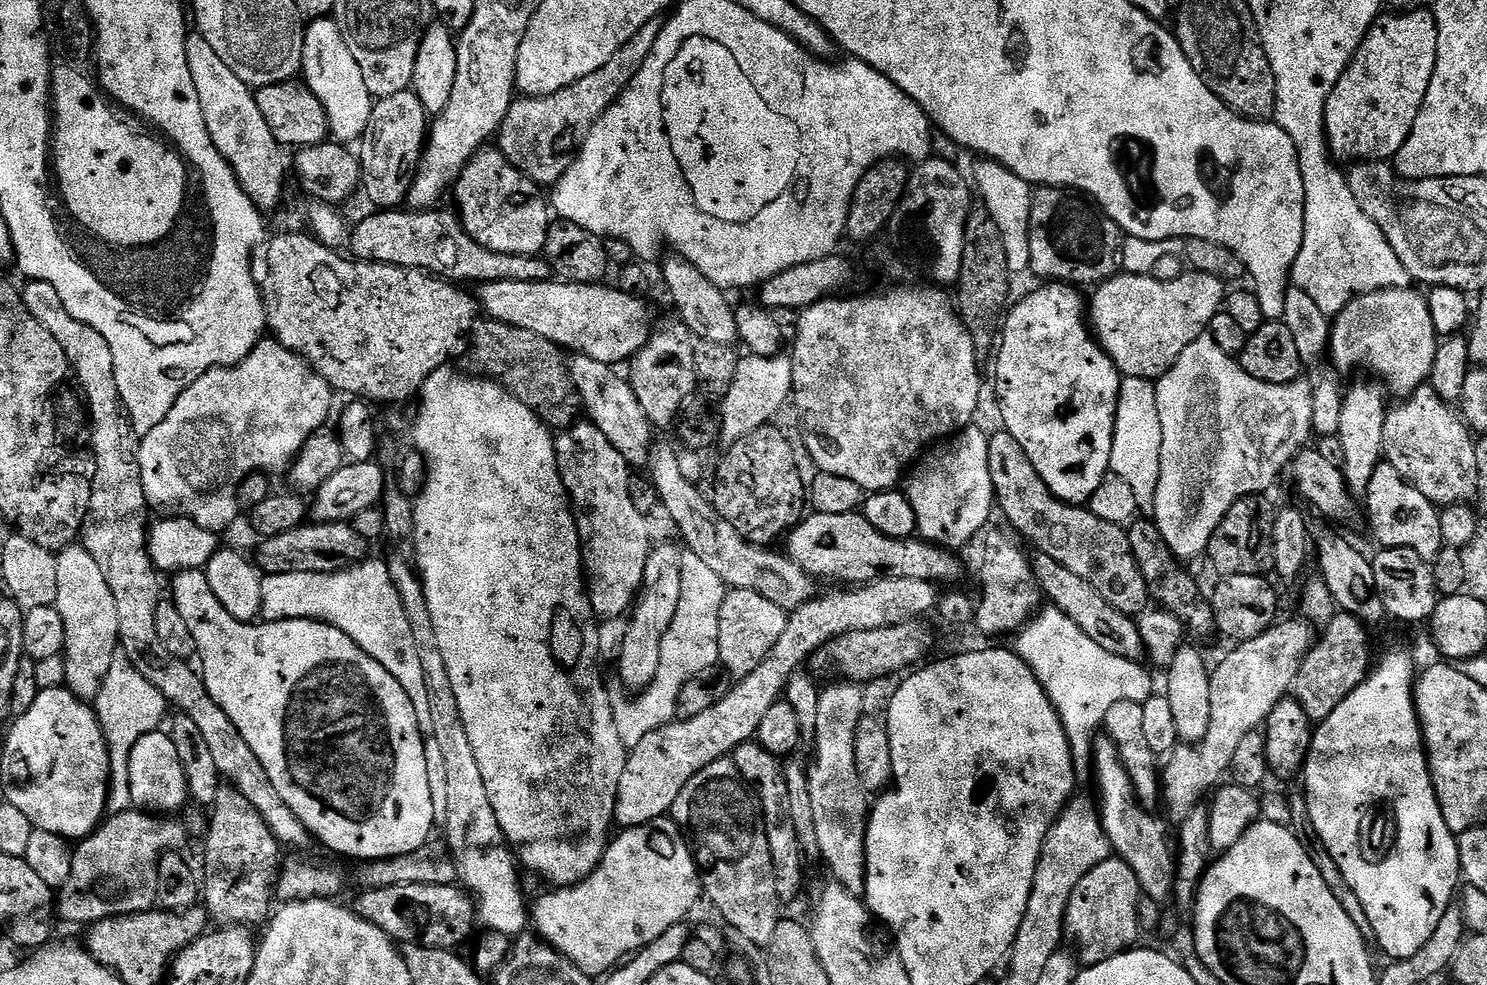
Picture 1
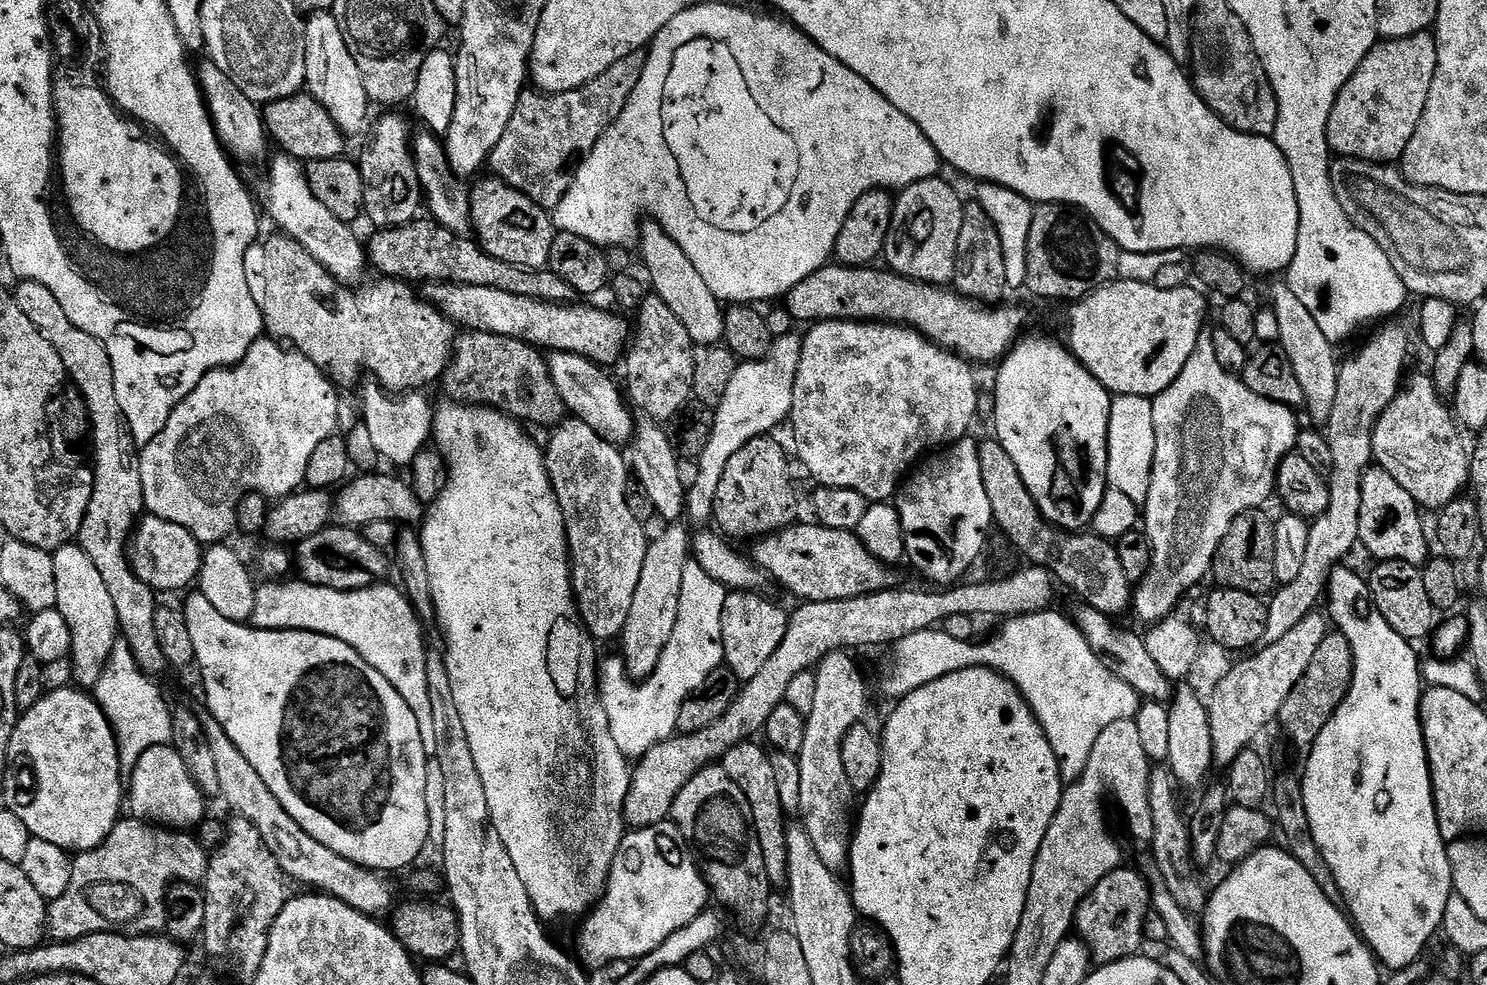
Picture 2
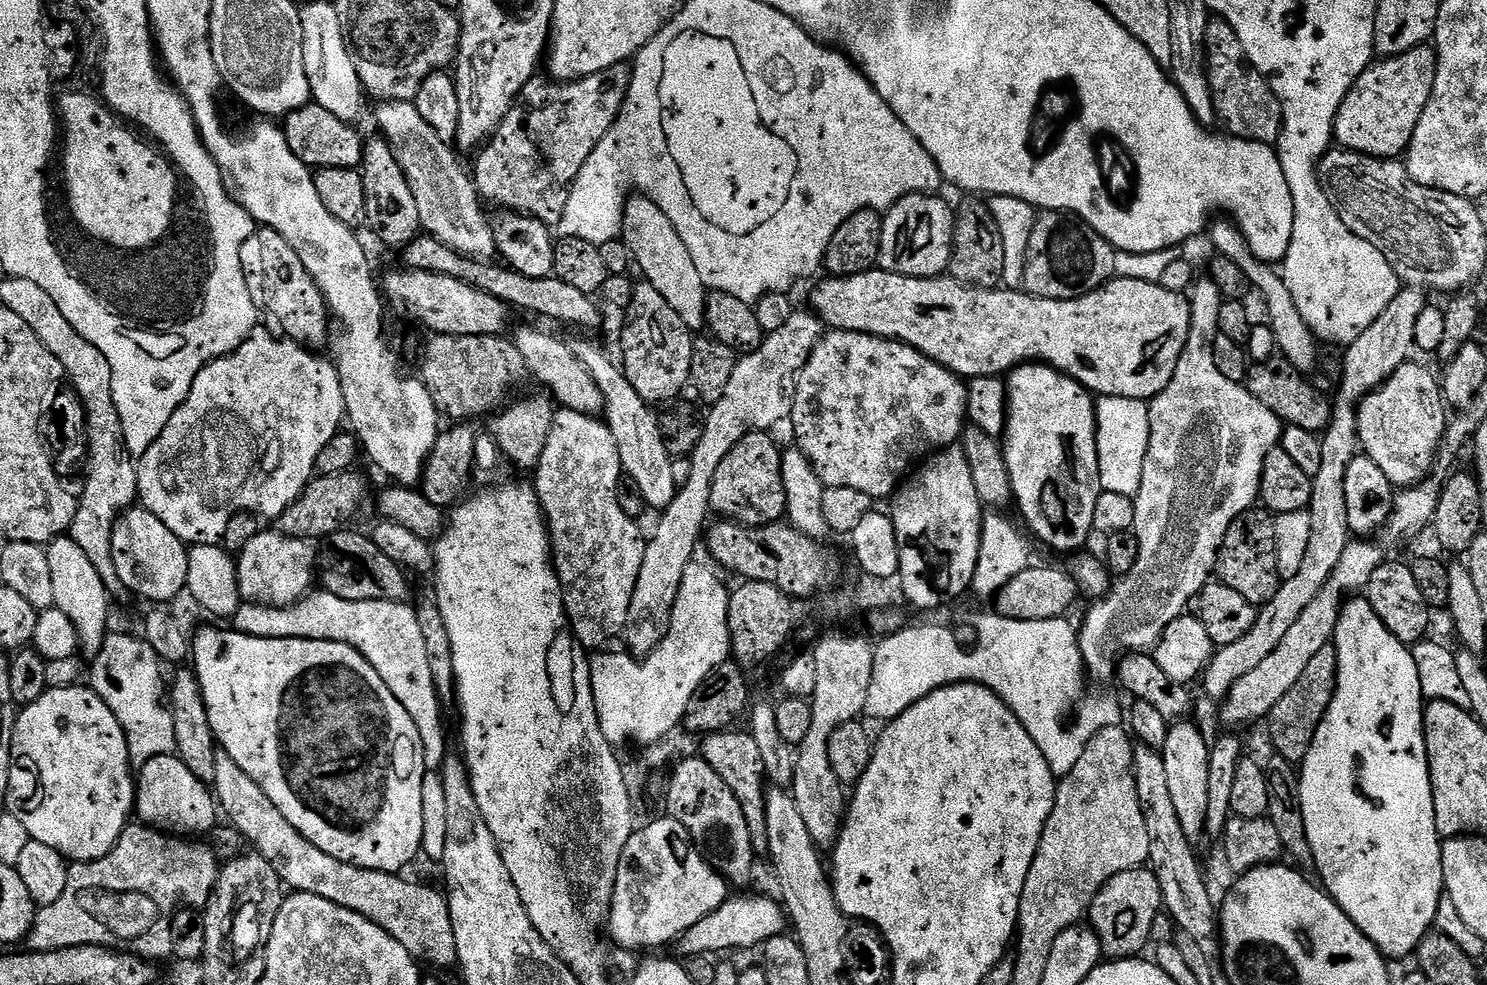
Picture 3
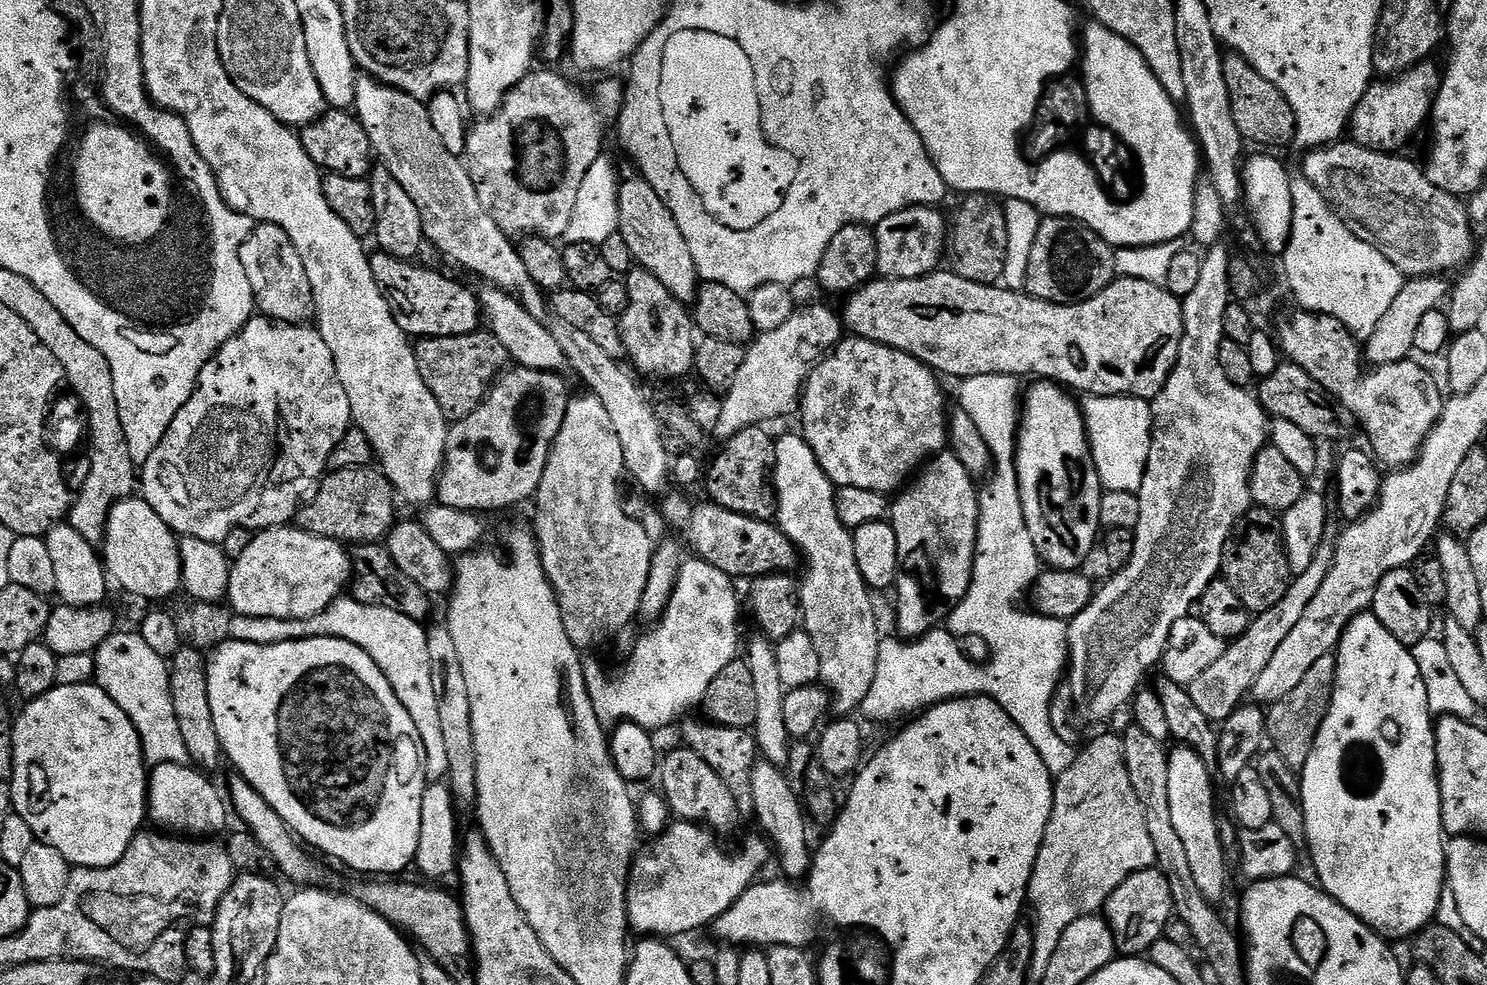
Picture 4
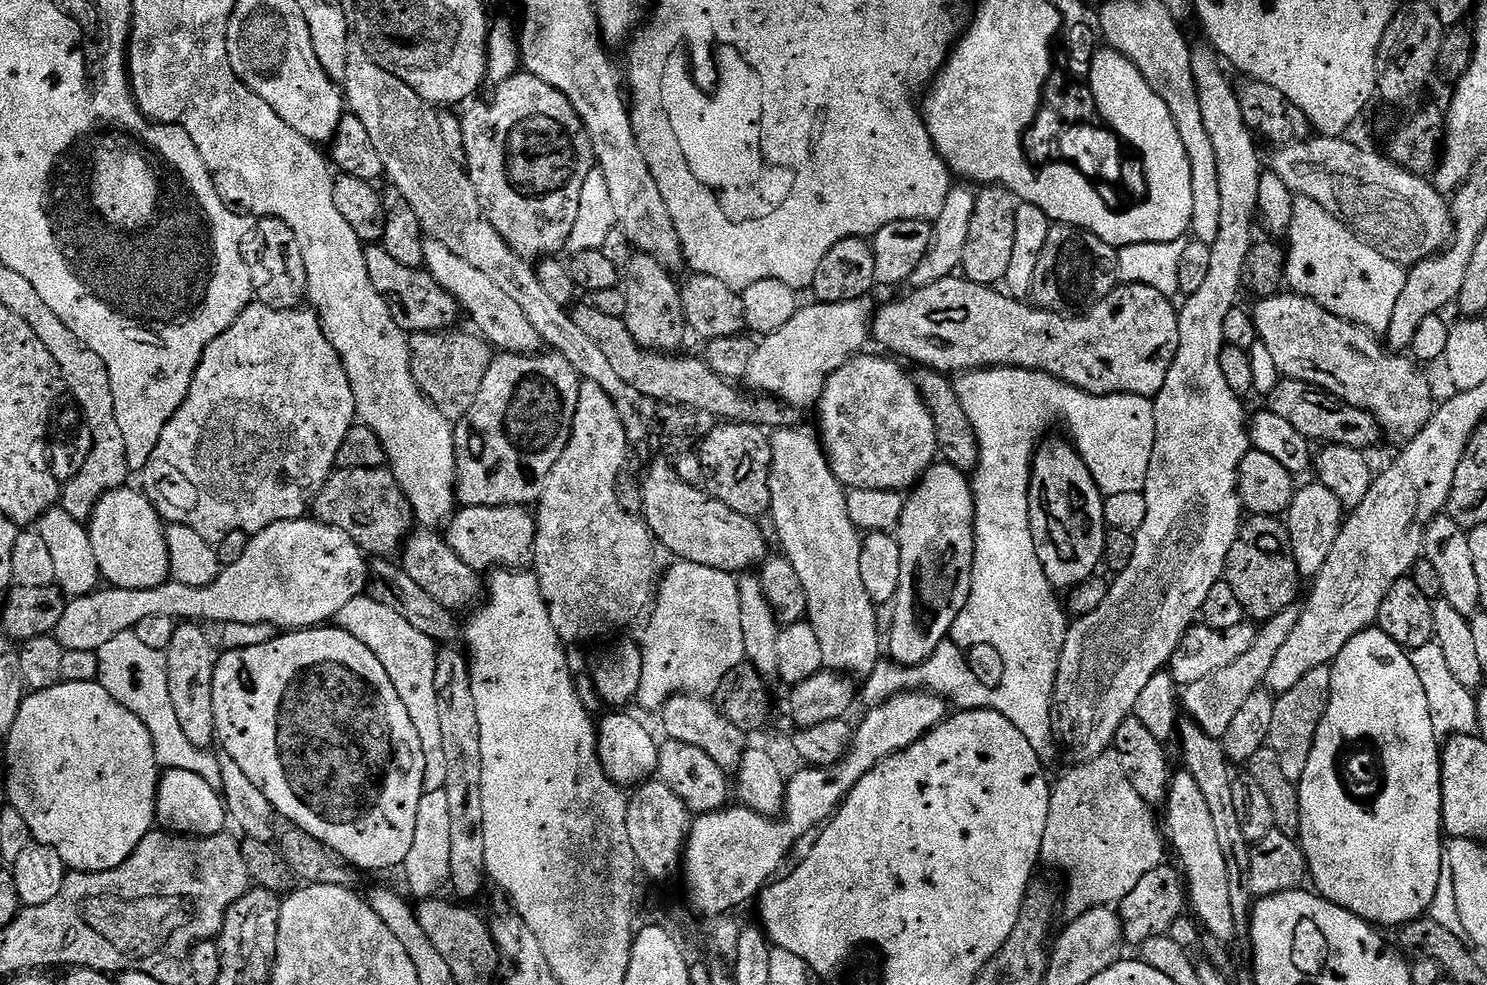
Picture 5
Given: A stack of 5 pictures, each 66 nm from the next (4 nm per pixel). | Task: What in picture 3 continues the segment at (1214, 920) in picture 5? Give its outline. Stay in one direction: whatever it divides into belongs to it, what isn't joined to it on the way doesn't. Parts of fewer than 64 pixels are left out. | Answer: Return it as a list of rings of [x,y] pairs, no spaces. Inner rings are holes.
[[[1176,722],[1169,727],[1168,737],[1162,749],[1166,762],[1166,778],[1168,780],[1170,795],[1174,802],[1174,811],[1178,814],[1178,822],[1182,822],[1182,830],[1186,830],[1186,838],[1193,842],[1199,841],[1199,836],[1205,835],[1204,823],[1206,822],[1206,789],[1210,783],[1210,751],[1209,741],[1204,741],[1204,736],[1195,728],[1192,722]]]

